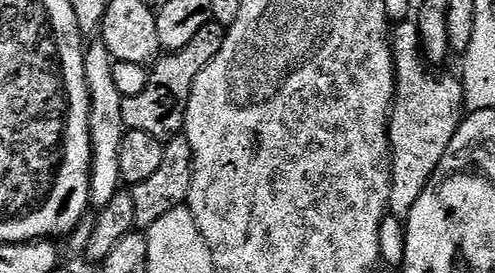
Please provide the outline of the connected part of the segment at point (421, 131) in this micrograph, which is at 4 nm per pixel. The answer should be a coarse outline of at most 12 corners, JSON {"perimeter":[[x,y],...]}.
{"perimeter":[[413,20],[390,38],[388,211],[404,223],[462,124]]}

